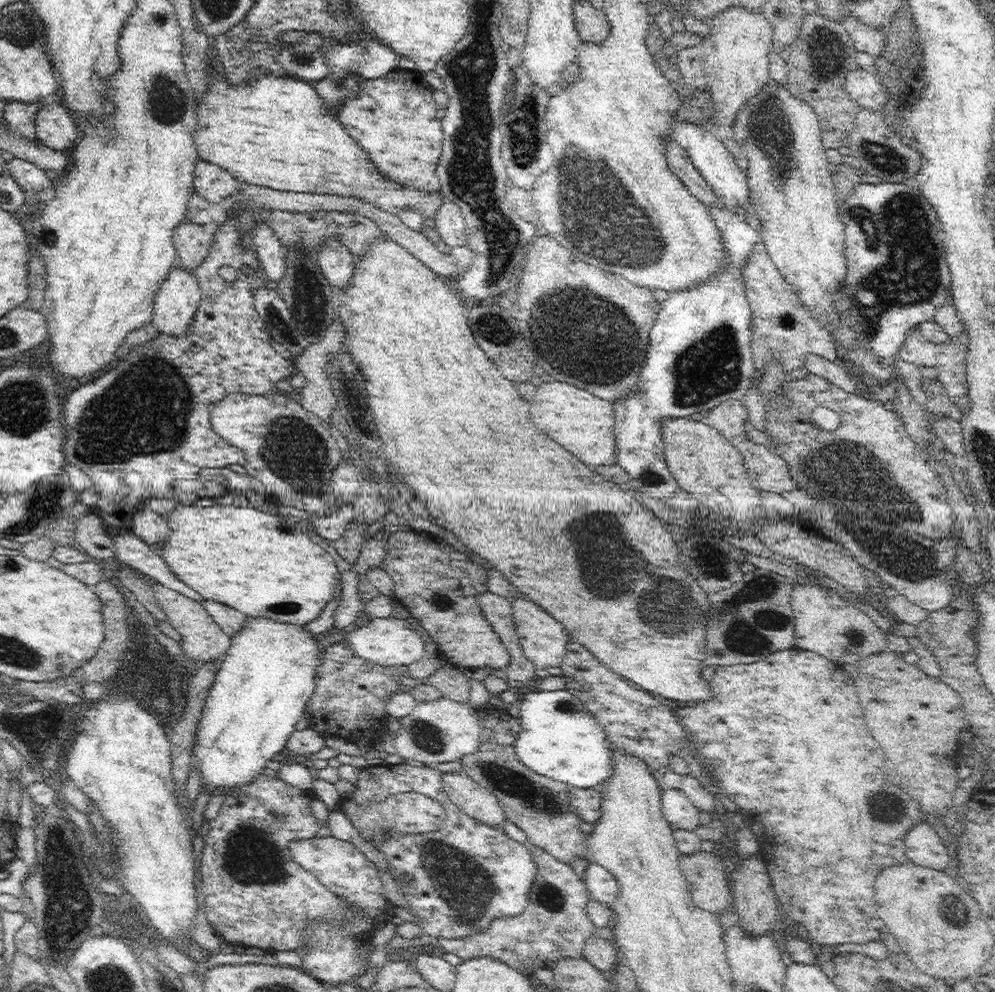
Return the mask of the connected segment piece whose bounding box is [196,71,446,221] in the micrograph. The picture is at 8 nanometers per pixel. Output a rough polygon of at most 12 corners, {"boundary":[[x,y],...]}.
{"boundary":[[214,71],[199,158],[276,190],[434,221],[316,82]]}

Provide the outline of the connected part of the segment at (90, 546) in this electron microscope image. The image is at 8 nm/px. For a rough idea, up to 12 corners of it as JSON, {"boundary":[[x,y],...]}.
{"boundary":[[92,512],[73,520],[75,545],[92,559],[113,556],[110,539]]}

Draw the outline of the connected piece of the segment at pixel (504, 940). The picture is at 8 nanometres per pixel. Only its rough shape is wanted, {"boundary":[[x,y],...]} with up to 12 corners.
{"boundary":[[533,849],[524,912],[448,939],[526,974],[585,956],[596,928],[569,866]]}

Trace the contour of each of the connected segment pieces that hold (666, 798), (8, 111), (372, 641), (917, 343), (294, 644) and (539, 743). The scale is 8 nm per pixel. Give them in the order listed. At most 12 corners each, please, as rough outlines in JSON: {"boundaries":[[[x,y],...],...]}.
{"boundaries":[[[681,790],[660,797],[673,830],[694,832],[698,809]],[[5,99],[2,118],[34,139],[43,100]],[[375,618],[348,636],[354,651],[390,665],[428,655],[408,618]],[[908,330],[898,358],[938,369],[946,395],[968,404],[967,336],[932,344]],[[247,615],[196,740],[210,792],[282,752],[317,689],[308,623]],[[568,690],[519,705],[516,754],[528,768],[594,789],[616,748]]]}

